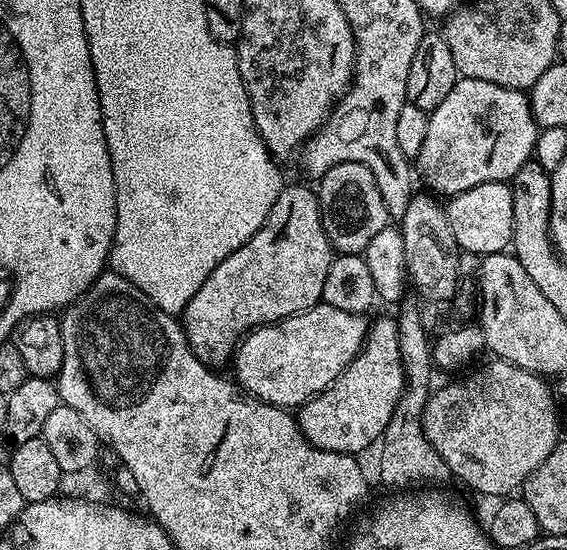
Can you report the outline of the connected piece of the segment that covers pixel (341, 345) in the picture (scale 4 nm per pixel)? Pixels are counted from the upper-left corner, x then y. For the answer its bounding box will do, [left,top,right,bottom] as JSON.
[231,303,371,410]

